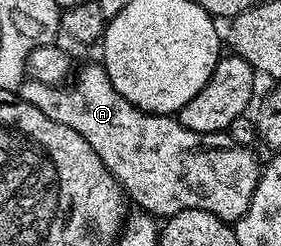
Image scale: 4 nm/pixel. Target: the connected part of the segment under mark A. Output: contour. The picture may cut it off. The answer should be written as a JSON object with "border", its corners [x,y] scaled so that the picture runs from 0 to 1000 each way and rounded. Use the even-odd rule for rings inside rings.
{"border":[[[370,260],[302,264],[292,280],[285,268],[267,321],[224,346],[89,321],[68,374],[110,435],[139,435],[167,484],[281,533],[491,854],[559,890],[598,890],[655,850],[719,850],[819,907],[879,858],[936,683],[936,654],[897,622],[904,610],[826,565],[804,569],[804,589],[783,589],[772,565],[747,569],[758,577],[740,589],[740,569],[715,565],[705,589],[630,606],[626,472],[516,459],[452,419],[409,370]]]}

